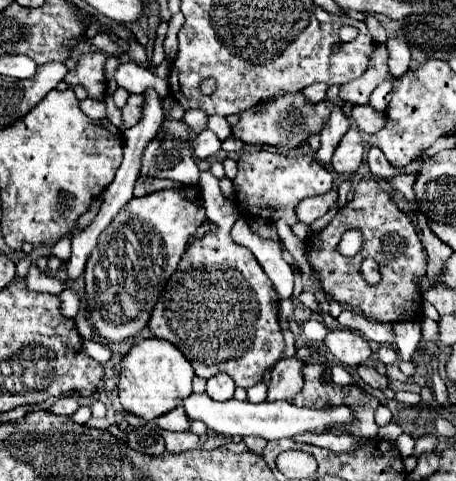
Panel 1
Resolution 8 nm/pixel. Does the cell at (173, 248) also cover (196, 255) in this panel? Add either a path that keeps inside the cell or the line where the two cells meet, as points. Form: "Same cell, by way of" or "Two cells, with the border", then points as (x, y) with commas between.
Two cells, with the border (148, 324), (157, 300), (160, 298), (170, 277), (177, 271), (180, 259), (188, 248)

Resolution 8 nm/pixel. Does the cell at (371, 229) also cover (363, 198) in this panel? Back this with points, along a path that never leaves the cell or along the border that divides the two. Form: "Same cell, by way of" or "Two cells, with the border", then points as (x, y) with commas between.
Same cell, by way of (368, 212)

